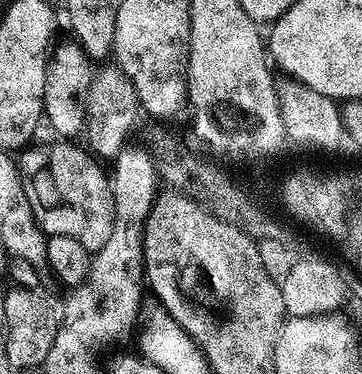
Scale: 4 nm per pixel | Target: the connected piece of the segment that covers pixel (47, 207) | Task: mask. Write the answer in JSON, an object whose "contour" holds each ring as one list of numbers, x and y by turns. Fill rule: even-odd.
{"contour":[[54,140,51,146,31,145,17,155,18,171,32,204,34,219,47,236,68,236,80,240,88,251,96,251,108,240,114,224,111,179,101,170,99,159,70,140]]}

